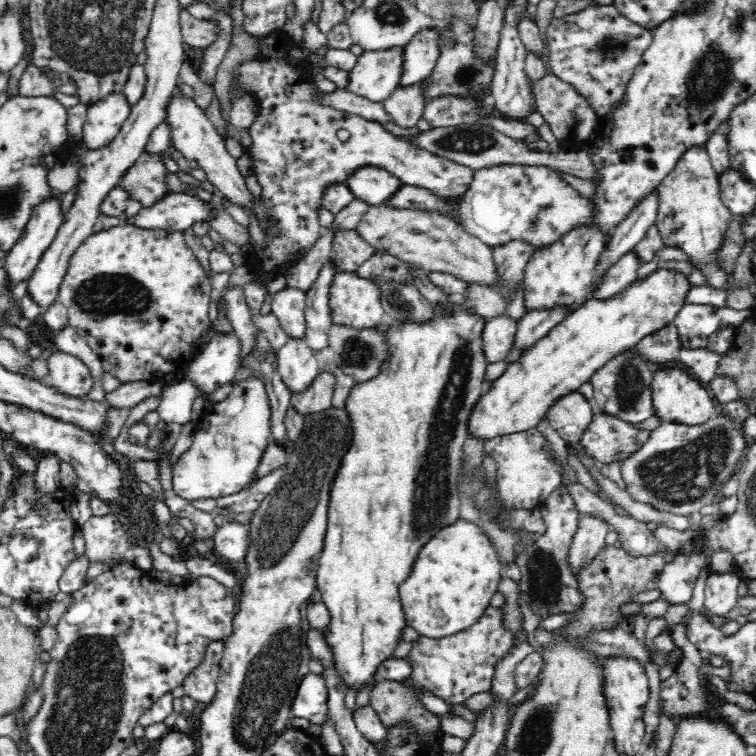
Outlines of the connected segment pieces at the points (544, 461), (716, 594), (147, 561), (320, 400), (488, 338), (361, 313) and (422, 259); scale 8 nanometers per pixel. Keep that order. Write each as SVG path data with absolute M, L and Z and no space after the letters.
M536 428L514 433L502 433L499 436L486 438L484 451L491 455L497 464L497 484L500 495L508 506L533 509L538 508L550 495L550 492L560 484L558 467L548 457L548 451L544 449L545 438Z
M734 572L716 573L706 575L705 600L706 610L719 619L730 619L740 606L738 592L739 579Z
M116 511L103 516L92 515L80 528L85 538L85 550L92 561L132 561L140 568L154 569L154 558L149 549L135 549L120 523Z
M322 370L302 391L292 393L291 404L298 412L308 414L329 408L336 387L336 376L330 370Z
M507 314L486 321L482 328L482 342L488 362L504 361L508 352L515 346L519 321Z
M335 271L329 294L333 322L360 328L383 324L382 291L380 283L362 278L357 271Z
M388 204L374 206L369 205L364 212L362 220L353 229L366 243L372 246L378 253L388 253L404 262L414 264L422 271L446 272L457 276L466 282L477 282L478 284L492 284L494 282L494 261L492 261L493 247L486 246L480 239L470 236L464 229L448 217L438 212L419 211L408 208L394 208Z

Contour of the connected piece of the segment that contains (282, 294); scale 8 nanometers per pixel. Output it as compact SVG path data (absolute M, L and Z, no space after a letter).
M288 285L273 294L271 312L277 316L289 336L305 336L305 296L304 291Z

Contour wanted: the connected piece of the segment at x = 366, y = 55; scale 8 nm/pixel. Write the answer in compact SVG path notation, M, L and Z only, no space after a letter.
M406 44L388 50L365 50L349 72L347 90L374 102L383 102L401 85L406 72L405 52Z

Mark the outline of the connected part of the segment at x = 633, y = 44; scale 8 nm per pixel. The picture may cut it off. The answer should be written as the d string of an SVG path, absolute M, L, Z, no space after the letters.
M613 3L592 4L578 13L554 17L546 28L553 74L572 87L588 103L589 110L603 120L627 98L630 79L652 42L653 31L630 20Z

